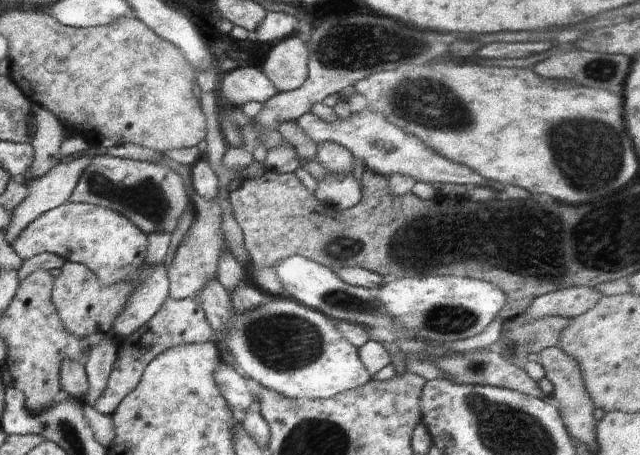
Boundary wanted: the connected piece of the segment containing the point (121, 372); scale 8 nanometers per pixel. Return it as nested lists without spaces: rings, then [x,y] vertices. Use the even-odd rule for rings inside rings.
[[[168,295],[168,299],[158,309],[158,313],[152,319],[148,319],[148,323],[144,323],[138,331],[134,331],[132,335],[128,335],[124,339],[124,344],[118,351],[114,369],[108,377],[106,391],[102,393],[102,397],[94,403],[92,408],[100,411],[102,415],[114,414],[118,405],[124,401],[124,397],[127,397],[130,391],[134,391],[138,387],[146,367],[154,357],[157,357],[166,349],[170,349],[170,347],[176,347],[176,345],[213,342],[215,339],[214,329],[206,320],[205,312],[196,303],[195,299],[176,300]]]

